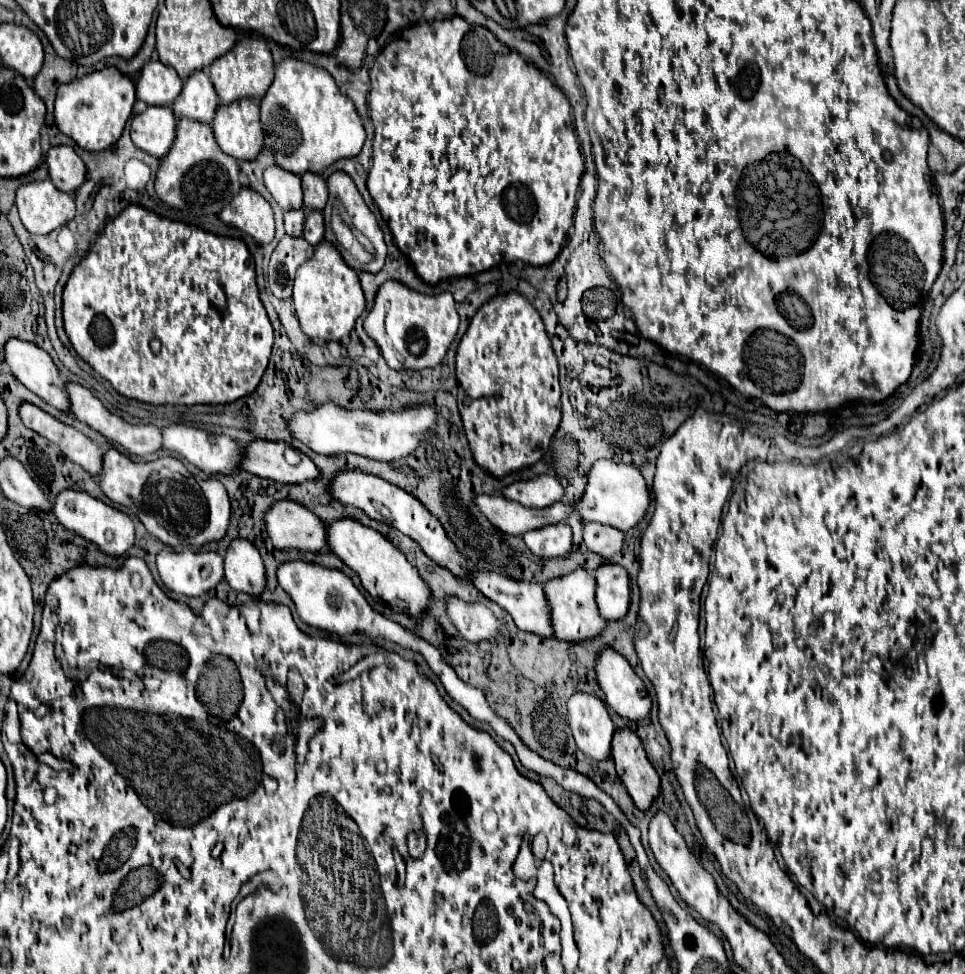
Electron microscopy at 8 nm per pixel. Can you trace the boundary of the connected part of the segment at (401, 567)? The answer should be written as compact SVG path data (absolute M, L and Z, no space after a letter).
M352 517L336 519L326 523L326 545L332 555L336 555L342 563L346 563L362 581L362 587L376 599L384 601L390 609L408 613L416 617L420 611L428 607L428 587L424 585L418 571L410 565L404 553L400 553L382 533L362 525Z

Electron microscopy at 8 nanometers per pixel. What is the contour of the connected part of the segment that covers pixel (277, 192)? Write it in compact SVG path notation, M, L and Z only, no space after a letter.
M272 165L264 171L264 185L284 211L302 209L302 189L300 177L296 173Z

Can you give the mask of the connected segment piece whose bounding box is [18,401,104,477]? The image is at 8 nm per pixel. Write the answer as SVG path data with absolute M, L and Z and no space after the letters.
M22 401L18 407L18 415L22 423L36 431L40 437L48 439L50 443L58 445L62 453L76 465L84 467L88 473L94 473L94 477L100 473L100 461L104 449L92 443L86 435L82 435L78 429L60 423L50 413L42 411L40 407Z

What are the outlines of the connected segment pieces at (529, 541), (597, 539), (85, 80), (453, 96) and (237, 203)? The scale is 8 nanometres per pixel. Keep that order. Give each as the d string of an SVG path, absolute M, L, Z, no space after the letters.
M568 523L546 525L524 535L526 547L538 557L560 557L572 545L572 531Z
M586 523L584 529L584 543L592 553L602 555L604 559L610 559L622 549L624 543L624 533L618 529L612 529L608 525L598 525L598 523Z
M104 67L60 85L54 109L56 125L64 135L72 137L78 147L86 151L104 151L120 139L122 129L132 115L134 101L134 83L118 69Z
M458 15L452 19L410 25L404 35L400 31L400 41L390 41L374 59L370 69L370 119L374 125L374 151L368 173L368 191L378 205L382 219L388 223L396 245L412 261L416 273L426 283L436 285L438 281L450 277L478 275L500 261L550 265L556 259L566 241L568 229L572 227L576 191L584 171L584 161L580 155L568 97L518 51L500 43L488 29L472 25Z
M250 187L240 189L240 193L222 209L220 219L252 235L258 243L270 243L274 239L272 207Z

